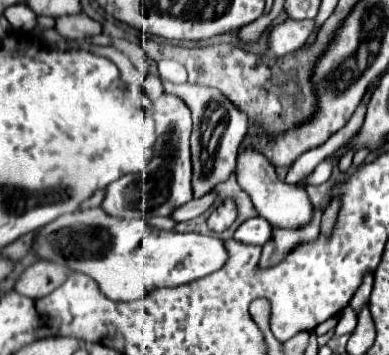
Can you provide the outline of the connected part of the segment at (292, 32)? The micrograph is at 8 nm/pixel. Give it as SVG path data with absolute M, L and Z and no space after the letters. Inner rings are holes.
M287 19L285 23L277 25L269 35L269 47L277 57L283 57L287 53L297 51L301 45L305 45L307 37L315 31L315 21L293 21Z

